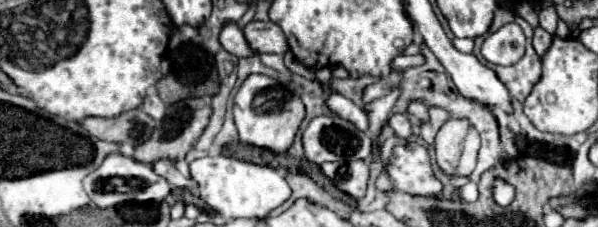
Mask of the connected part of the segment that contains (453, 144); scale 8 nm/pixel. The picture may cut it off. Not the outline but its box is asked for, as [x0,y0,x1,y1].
[436,119,480,177]

